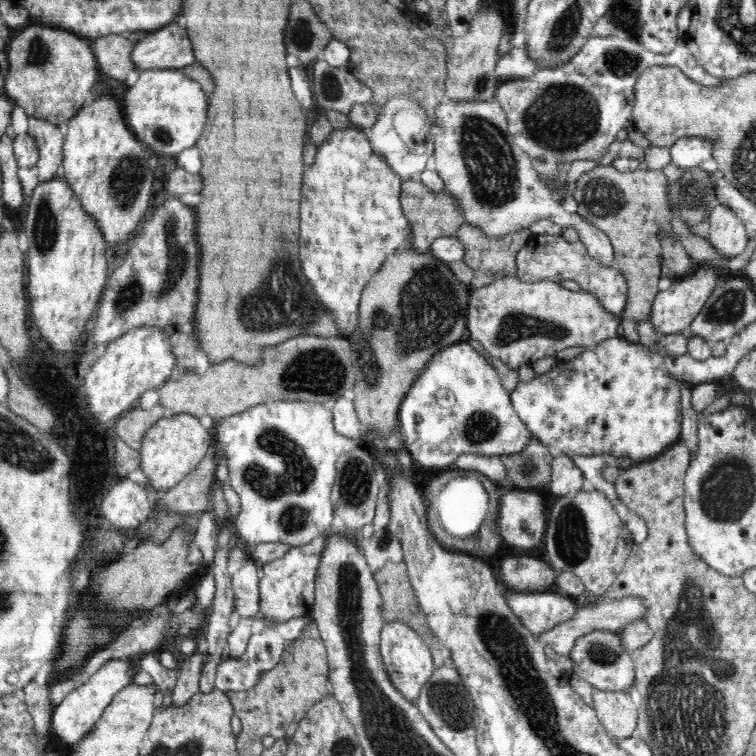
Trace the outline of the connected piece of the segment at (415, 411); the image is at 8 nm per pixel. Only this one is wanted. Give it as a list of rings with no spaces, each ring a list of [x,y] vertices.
[[[459,341],[436,352],[417,377],[399,406],[398,430],[404,436],[404,444],[412,459],[434,472],[442,472],[444,468],[456,464],[456,460],[464,454],[486,457],[521,454],[536,436],[517,415],[510,399],[510,393],[504,389],[498,371],[469,343]]]

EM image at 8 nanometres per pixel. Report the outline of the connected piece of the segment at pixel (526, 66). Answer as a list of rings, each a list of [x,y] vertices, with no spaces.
[[[522,20],[513,25],[512,48],[508,54],[500,55],[496,62],[496,76],[502,81],[514,78],[526,78],[539,68],[536,61],[528,55],[526,35],[523,35]]]

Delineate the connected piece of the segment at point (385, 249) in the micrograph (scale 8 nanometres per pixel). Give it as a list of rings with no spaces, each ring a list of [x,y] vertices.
[[[350,126],[346,129],[333,129],[328,136],[328,140],[324,144],[320,144],[317,148],[315,155],[314,166],[304,170],[304,186],[302,186],[302,206],[300,206],[300,264],[304,275],[310,281],[318,301],[324,305],[324,309],[335,317],[341,332],[342,337],[350,336],[360,320],[359,302],[363,293],[363,288],[368,284],[368,281],[374,276],[374,273],[381,267],[381,264],[390,256],[394,251],[402,247],[412,247],[414,251],[417,250],[413,246],[411,234],[411,224],[408,222],[406,215],[403,213],[402,205],[400,202],[400,193],[402,181],[401,178],[388,166],[384,158],[376,154],[371,147],[370,141],[366,136],[365,130],[358,131]]]

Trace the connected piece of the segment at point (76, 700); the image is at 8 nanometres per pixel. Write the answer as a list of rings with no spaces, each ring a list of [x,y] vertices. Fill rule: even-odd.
[[[127,658],[105,662],[83,685],[80,685],[80,688],[74,688],[72,692],[69,692],[53,710],[51,725],[54,736],[62,739],[68,745],[80,742],[84,736],[88,736],[94,730],[100,716],[104,714],[106,706],[112,702],[112,698],[122,688],[132,684],[132,678],[134,678],[134,668]]]

